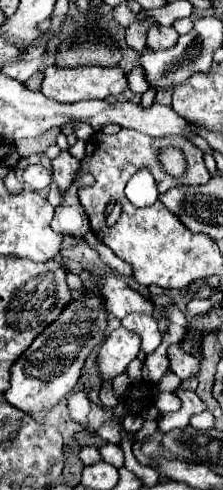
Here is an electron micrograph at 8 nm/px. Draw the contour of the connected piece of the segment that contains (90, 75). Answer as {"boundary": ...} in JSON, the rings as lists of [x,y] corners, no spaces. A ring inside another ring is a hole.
{"boundary":[[[53,64],[45,68],[41,92],[51,100],[71,104],[79,100],[95,100],[107,98],[111,94],[121,94],[125,88],[127,88],[127,74],[121,66],[59,68]]]}

